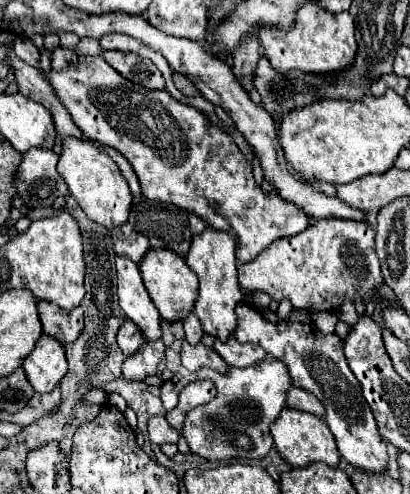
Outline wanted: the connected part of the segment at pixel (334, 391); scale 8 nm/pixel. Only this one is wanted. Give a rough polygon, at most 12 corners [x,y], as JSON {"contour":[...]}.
{"contour":[[245,304],[239,342],[285,362],[325,404],[339,454],[385,472],[387,446],[341,338]]}

